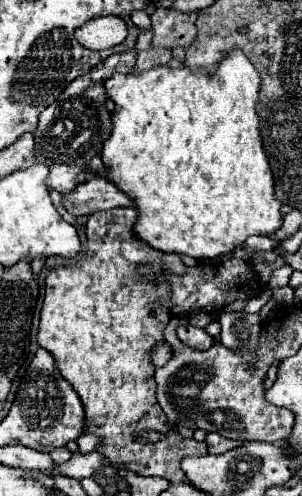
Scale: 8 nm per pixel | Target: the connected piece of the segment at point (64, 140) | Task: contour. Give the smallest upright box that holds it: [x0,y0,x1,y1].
[34,50,136,194]

